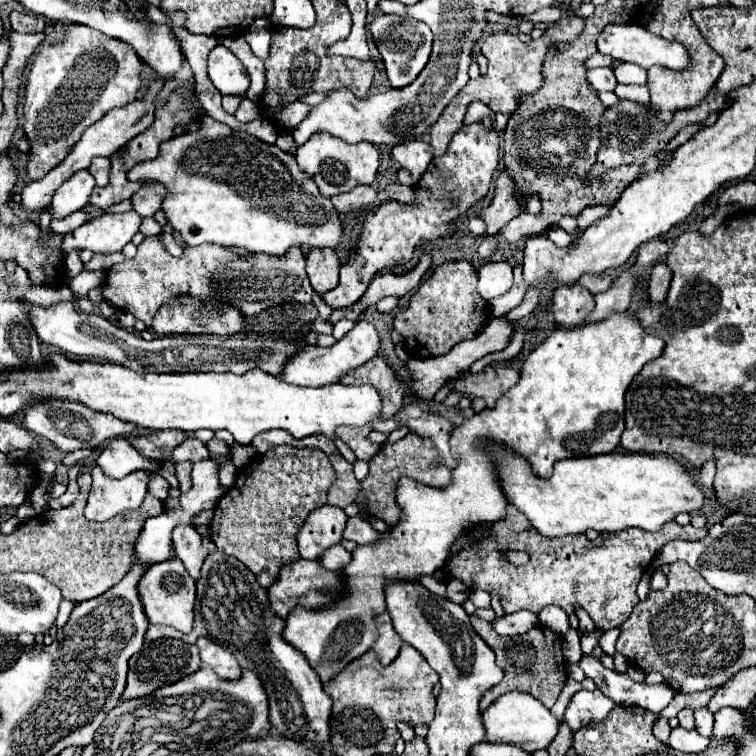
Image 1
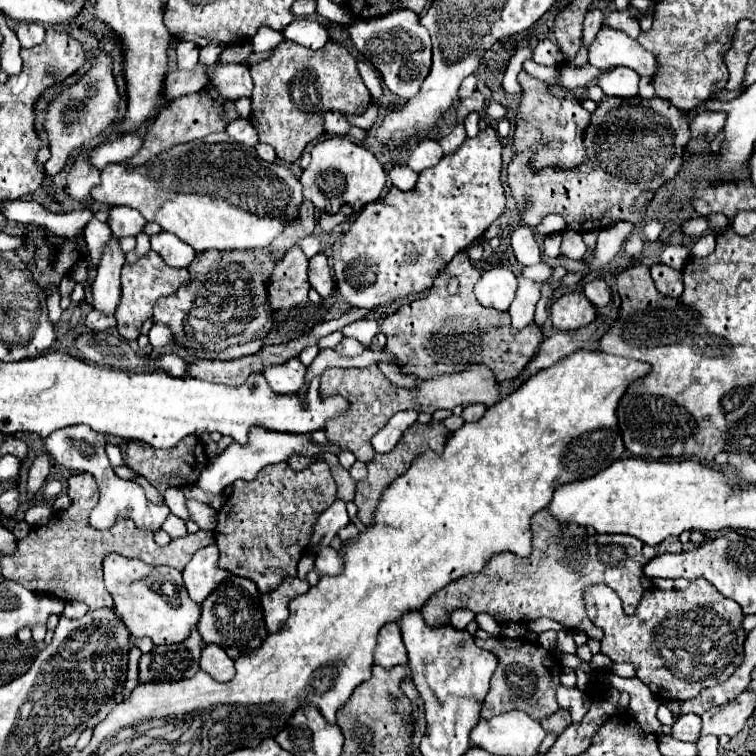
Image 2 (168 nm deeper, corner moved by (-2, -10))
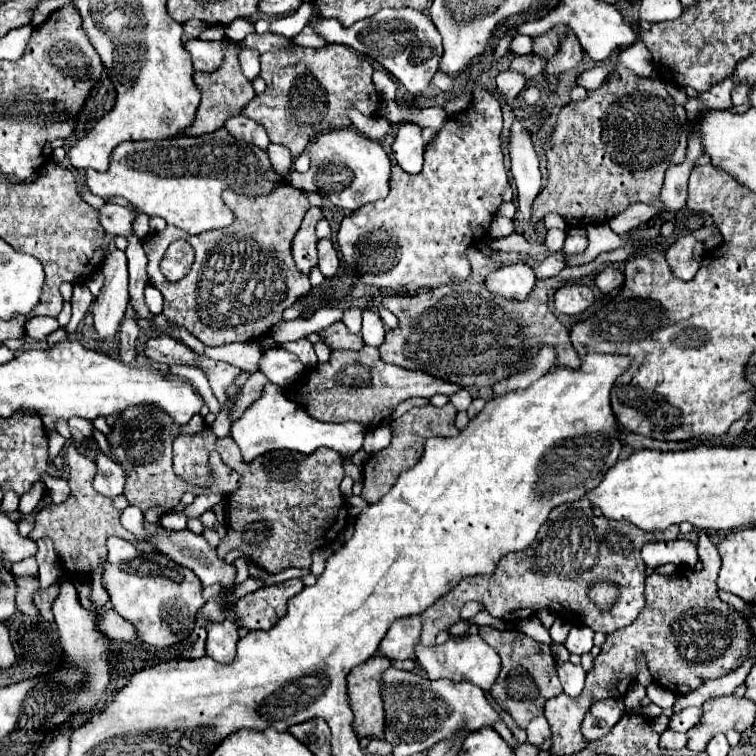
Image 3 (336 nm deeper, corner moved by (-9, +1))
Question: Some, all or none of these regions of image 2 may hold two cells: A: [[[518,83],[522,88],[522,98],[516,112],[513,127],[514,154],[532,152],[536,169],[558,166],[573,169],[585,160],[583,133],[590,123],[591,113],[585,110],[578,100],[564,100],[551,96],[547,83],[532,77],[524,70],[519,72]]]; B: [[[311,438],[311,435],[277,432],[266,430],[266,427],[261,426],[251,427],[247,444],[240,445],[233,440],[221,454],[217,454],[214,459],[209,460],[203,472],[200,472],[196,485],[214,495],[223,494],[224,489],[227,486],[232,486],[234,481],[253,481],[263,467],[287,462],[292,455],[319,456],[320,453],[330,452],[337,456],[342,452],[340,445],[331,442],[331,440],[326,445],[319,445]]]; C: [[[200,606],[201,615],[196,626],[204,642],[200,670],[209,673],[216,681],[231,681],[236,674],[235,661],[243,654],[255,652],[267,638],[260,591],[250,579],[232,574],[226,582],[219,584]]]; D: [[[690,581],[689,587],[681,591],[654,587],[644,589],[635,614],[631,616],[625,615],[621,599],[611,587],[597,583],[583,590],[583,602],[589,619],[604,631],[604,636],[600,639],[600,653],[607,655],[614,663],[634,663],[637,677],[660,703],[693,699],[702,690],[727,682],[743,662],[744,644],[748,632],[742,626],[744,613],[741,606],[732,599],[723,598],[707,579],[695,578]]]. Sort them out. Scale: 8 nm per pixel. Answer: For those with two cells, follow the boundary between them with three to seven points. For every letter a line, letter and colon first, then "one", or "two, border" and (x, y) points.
A: one
B: one
C: two, border (204, 644), (206, 642), (218, 644), (234, 661)
D: one

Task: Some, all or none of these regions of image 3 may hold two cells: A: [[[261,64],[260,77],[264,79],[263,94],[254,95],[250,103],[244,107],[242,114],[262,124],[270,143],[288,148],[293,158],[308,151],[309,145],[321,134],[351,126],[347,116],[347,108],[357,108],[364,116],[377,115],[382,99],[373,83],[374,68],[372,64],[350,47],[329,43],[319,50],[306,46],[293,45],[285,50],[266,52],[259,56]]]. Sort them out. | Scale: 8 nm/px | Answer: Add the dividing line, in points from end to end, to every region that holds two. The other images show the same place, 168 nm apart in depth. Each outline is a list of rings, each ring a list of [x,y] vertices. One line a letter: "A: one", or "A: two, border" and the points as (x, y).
A: one

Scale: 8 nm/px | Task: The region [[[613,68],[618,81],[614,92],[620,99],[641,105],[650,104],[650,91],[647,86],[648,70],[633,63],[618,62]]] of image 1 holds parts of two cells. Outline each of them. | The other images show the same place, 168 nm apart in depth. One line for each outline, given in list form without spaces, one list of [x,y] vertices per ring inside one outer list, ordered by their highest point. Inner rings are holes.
[[[618,62],[613,68],[618,84],[646,85],[648,70],[633,63]]]
[[[617,84],[614,92],[620,99],[626,99],[626,101],[632,101],[641,105],[650,104],[650,91],[647,84],[635,86]]]

